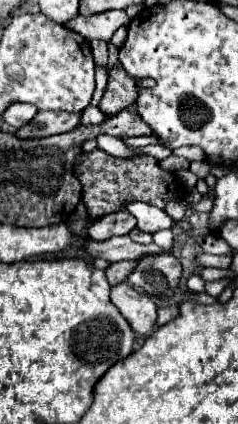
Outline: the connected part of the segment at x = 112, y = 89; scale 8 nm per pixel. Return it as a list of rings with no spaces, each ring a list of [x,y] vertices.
[[[118,65],[114,71],[108,75],[108,87],[104,91],[104,97],[100,101],[100,109],[108,115],[114,115],[126,107],[130,107],[136,101],[136,91],[138,87],[154,87],[152,79],[130,79],[126,71]]]

